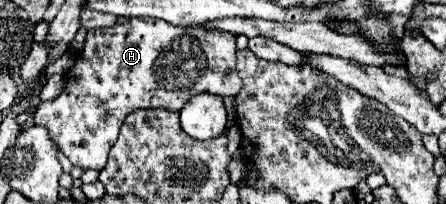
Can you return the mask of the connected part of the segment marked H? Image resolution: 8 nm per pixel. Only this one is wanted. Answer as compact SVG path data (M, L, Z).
M134 17L128 24L90 30L80 56L64 74L64 78L64 92L56 100L40 102L36 106L34 124L48 128L58 140L64 156L74 166L84 170L102 170L106 166L108 152L114 146L118 130L130 112L138 108L164 108L180 112L196 94L212 92L218 96L236 96L242 88L242 80L236 74L236 36L232 32L220 32L202 26L184 28L151 17Z

